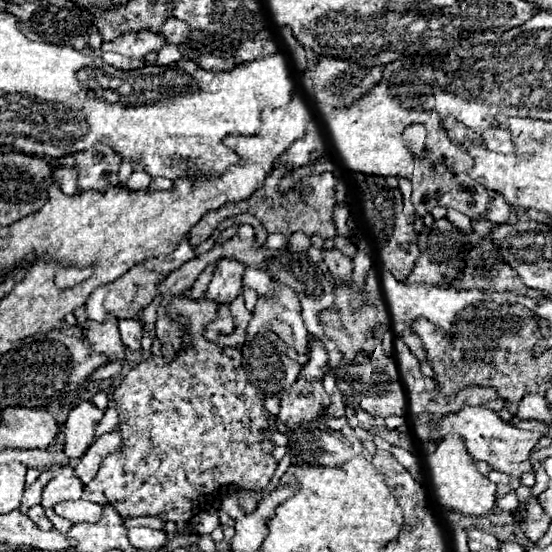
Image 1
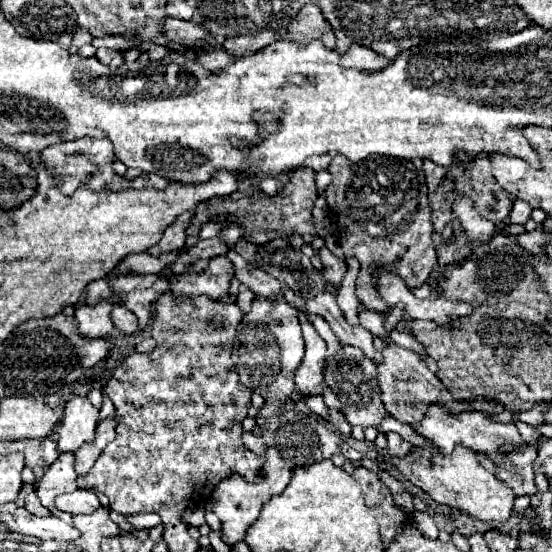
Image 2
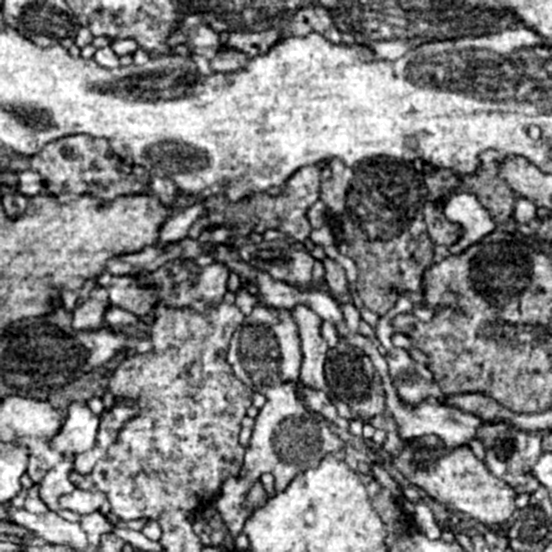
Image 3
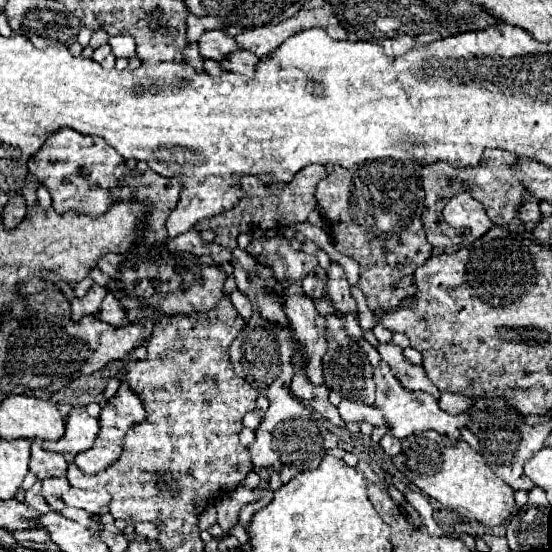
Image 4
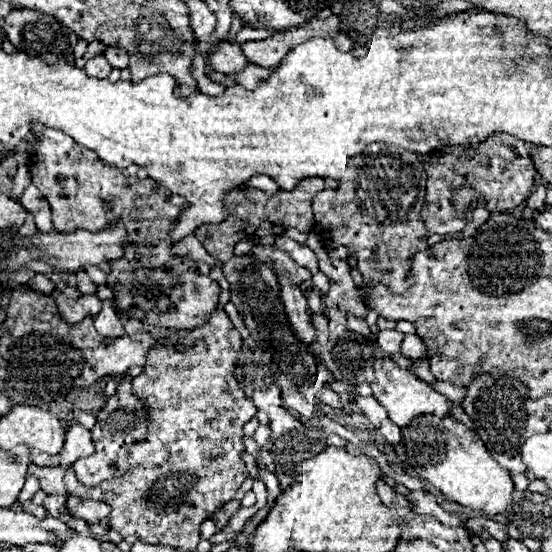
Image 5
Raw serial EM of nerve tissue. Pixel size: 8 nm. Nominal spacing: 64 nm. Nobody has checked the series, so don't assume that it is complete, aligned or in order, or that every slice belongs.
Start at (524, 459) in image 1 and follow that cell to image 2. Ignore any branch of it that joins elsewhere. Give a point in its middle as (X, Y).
(478, 431)

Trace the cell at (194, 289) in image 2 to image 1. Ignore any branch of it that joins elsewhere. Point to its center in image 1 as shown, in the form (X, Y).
(225, 287)

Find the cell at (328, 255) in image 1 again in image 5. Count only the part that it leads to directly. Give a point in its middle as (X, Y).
(345, 293)

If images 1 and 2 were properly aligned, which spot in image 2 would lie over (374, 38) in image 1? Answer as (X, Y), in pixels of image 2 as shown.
(394, 21)

